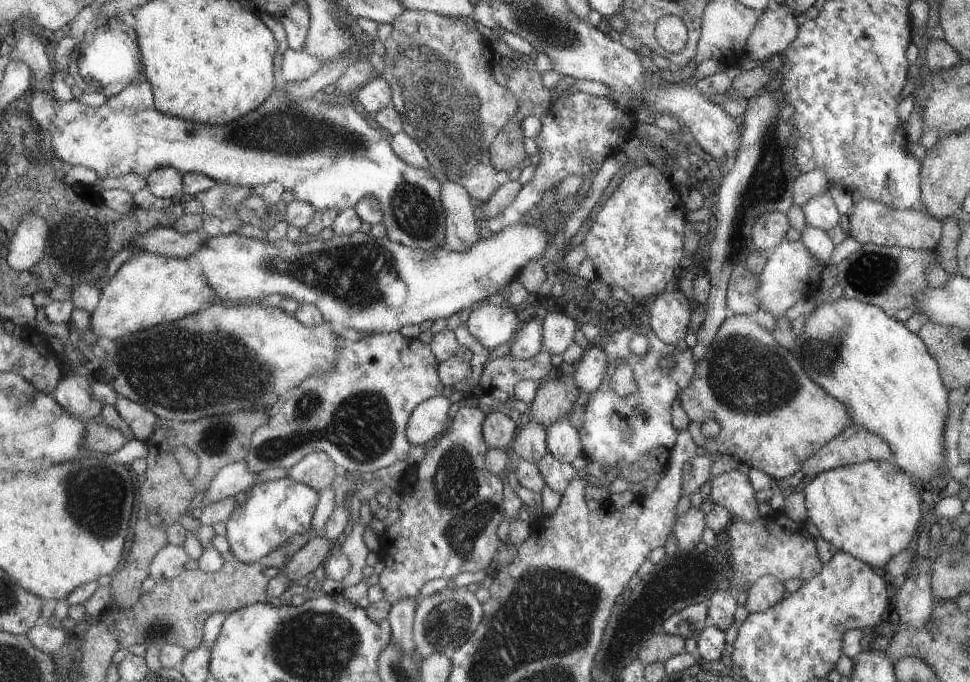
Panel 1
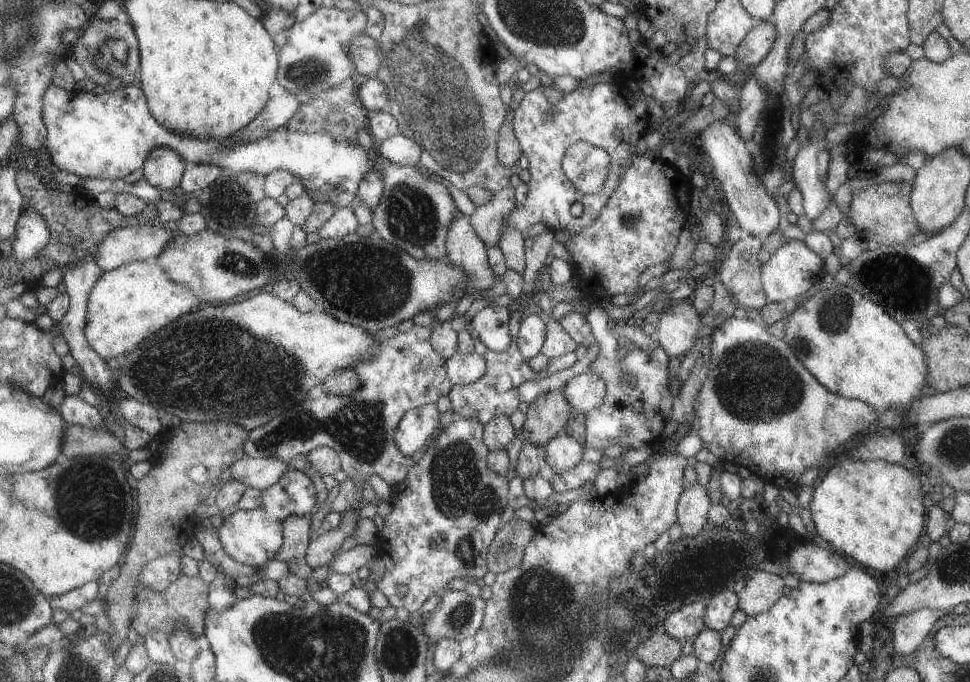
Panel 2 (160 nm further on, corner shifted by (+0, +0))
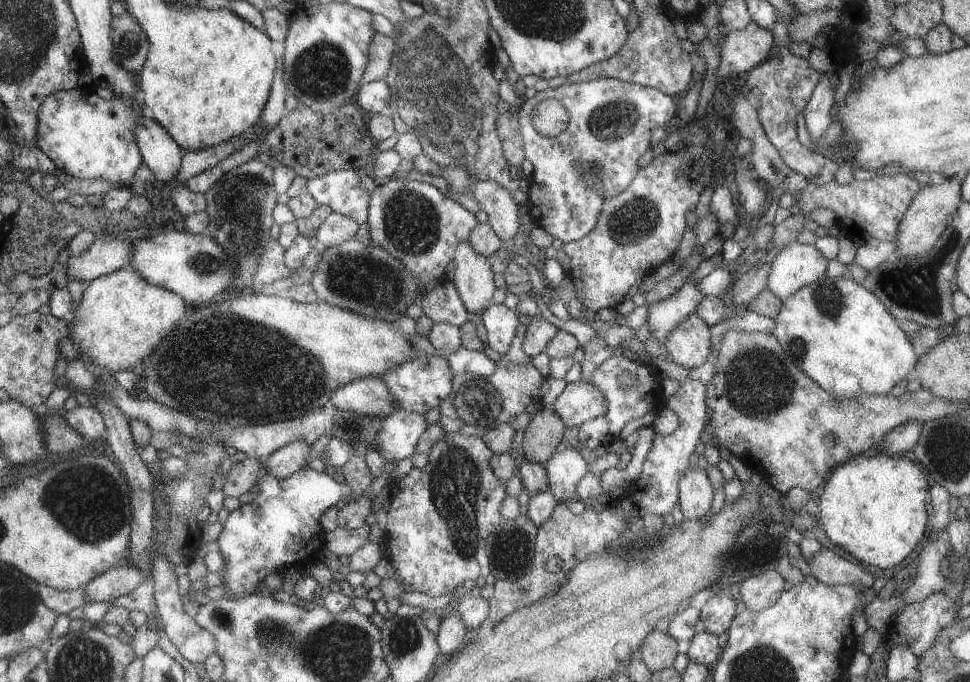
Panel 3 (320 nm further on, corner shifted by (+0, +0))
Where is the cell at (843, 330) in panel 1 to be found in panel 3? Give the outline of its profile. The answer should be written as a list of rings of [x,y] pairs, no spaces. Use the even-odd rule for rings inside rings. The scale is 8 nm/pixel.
[[[823,277],[803,286],[782,299],[781,308],[774,316],[773,336],[784,348],[803,374],[807,374],[819,388],[831,392],[835,398],[850,399],[859,395],[889,394],[897,382],[908,379],[918,359],[897,319],[893,318],[882,302],[853,279]]]

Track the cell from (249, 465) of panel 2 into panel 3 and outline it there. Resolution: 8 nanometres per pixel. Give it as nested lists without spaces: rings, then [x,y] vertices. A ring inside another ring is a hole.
[[[293,442],[283,446],[263,461],[265,472],[273,478],[289,478],[307,465],[311,446],[307,442]]]

